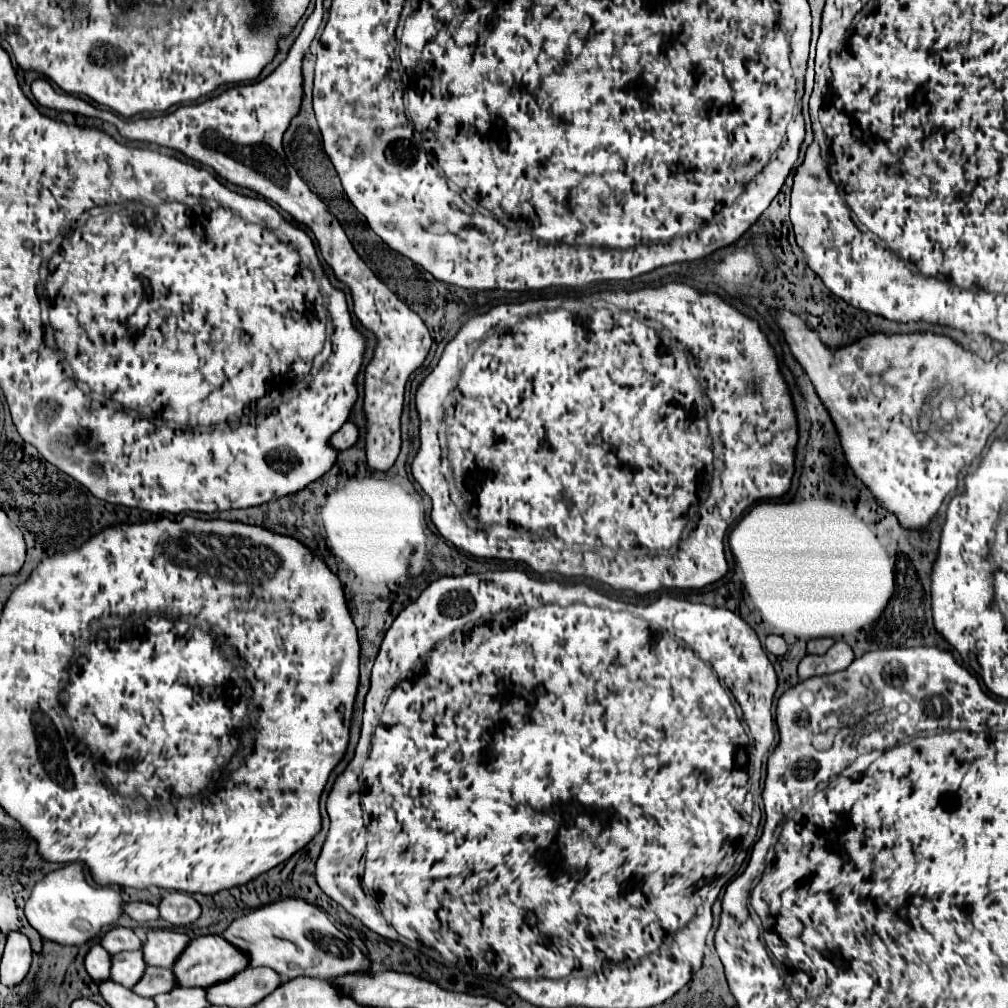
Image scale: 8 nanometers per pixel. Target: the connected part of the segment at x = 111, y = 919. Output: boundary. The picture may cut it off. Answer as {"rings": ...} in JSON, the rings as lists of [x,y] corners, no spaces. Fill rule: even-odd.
{"rings":[[[73,862],[49,872],[41,882],[35,884],[25,904],[25,916],[43,940],[51,940],[61,946],[83,946],[89,938],[97,936],[103,926],[111,926],[119,920],[121,902],[123,900],[117,890],[87,882],[83,864]]]}

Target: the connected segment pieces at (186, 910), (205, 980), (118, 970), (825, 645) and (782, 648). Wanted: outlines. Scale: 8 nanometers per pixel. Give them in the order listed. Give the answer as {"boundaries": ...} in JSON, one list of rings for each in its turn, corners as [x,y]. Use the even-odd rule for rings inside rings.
{"boundaries":[[[[169,892],[163,896],[159,904],[159,912],[161,912],[161,918],[167,922],[175,926],[187,926],[199,918],[201,906],[185,892]]],[[[199,936],[189,942],[189,946],[181,952],[181,956],[173,964],[173,974],[177,986],[185,988],[207,988],[207,984],[217,984],[219,980],[227,980],[235,976],[235,972],[241,972],[247,966],[247,956],[243,956],[235,946],[227,944],[221,936]]],[[[141,950],[119,952],[111,956],[111,980],[127,988],[131,988],[133,984],[137,984],[137,980],[141,980],[143,968],[145,968],[145,962],[143,962]]],[[[827,638],[827,640],[811,640],[811,642],[807,642],[807,654],[819,654],[819,656],[823,656],[833,644],[835,644],[833,638]]],[[[769,636],[769,638],[765,640],[765,648],[767,648],[767,652],[771,652],[773,656],[783,656],[783,654],[787,652],[787,644],[785,644],[785,640],[783,640],[781,636]]]]}

